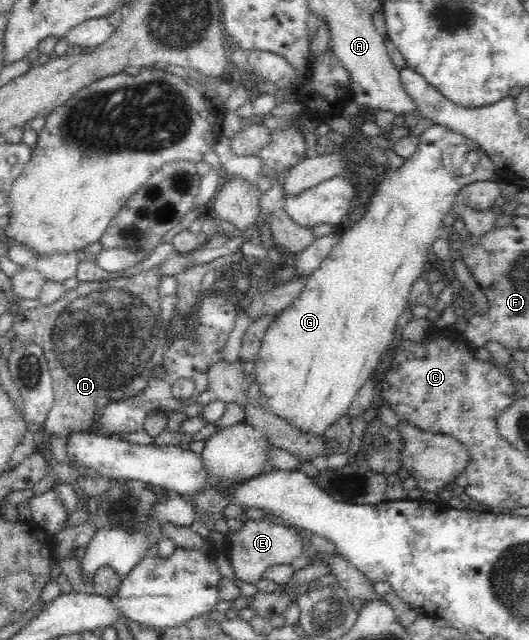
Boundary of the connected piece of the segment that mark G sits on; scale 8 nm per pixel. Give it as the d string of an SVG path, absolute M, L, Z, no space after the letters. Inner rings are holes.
M433 123L419 135L417 150L397 170L383 169L373 183L373 196L363 218L351 227L340 229L339 243L325 261L307 278L305 289L287 309L274 316L263 336L255 362L255 382L259 385L257 403L269 409L293 427L323 436L324 430L348 408L360 389L371 376L391 344L397 320L403 314L411 288L423 274L433 243L442 236L443 219L451 213L456 196L471 182L496 179L496 168L487 153L479 150L473 140L457 136L449 127ZM463 144L470 152L466 164L446 161L455 147Z

